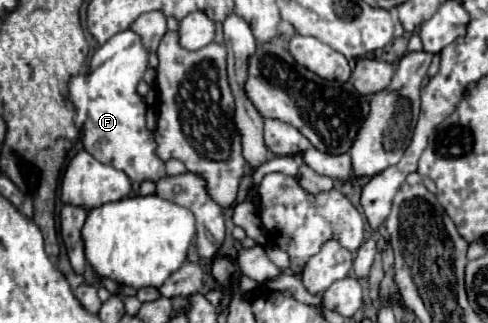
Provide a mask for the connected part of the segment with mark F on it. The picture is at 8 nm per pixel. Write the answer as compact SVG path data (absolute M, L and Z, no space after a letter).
M131 30L115 34L91 58L85 74L67 84L67 96L75 106L75 126L81 142L93 158L129 176L131 182L157 182L165 176L165 162L157 158L157 142L145 124L145 100L137 92L147 70L147 54L139 36Z

